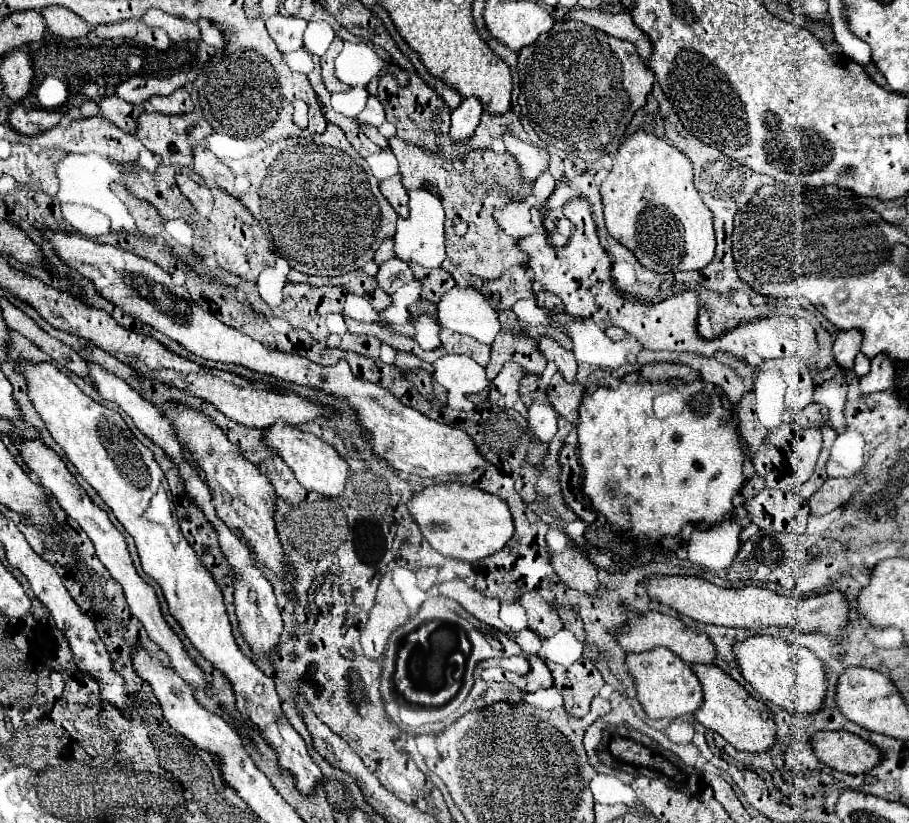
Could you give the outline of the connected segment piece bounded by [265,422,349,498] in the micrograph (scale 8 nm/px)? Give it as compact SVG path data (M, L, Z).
M277 422L273 428L267 428L265 442L287 462L287 466L295 472L295 478L299 484L309 492L319 492L329 498L337 498L345 490L345 480L349 478L349 464L347 460L327 442L313 434L305 434L299 428L285 426L283 422Z

